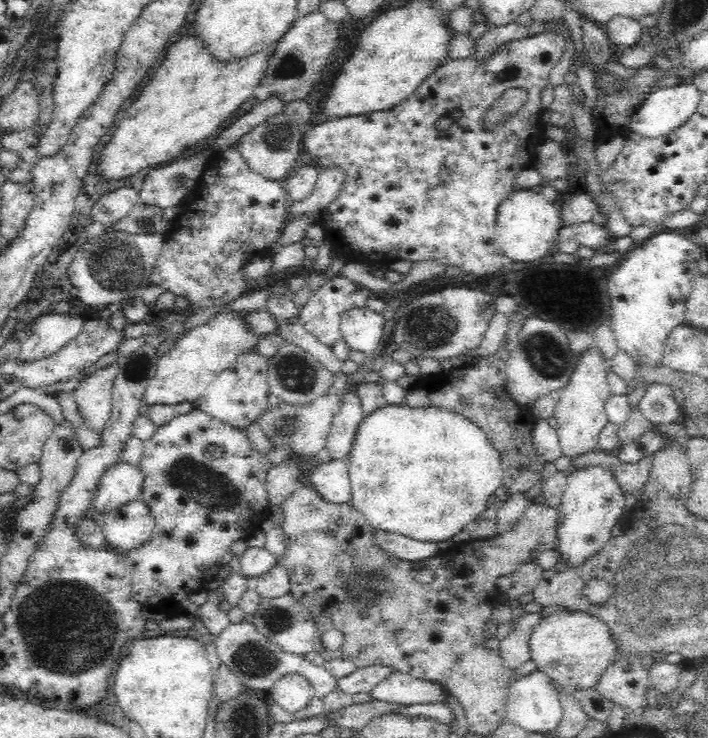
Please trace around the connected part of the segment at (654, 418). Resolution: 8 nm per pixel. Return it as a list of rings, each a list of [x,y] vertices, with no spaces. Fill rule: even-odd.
[[[647,383],[637,404],[645,420],[654,424],[679,422],[683,414],[674,401],[672,384]]]

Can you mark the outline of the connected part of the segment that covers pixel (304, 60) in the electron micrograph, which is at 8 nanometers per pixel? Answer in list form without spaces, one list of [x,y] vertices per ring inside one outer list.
[[[314,9],[296,17],[286,34],[274,45],[275,56],[261,86],[268,87],[274,96],[278,96],[285,102],[303,97],[308,86],[312,84],[316,72],[328,58],[328,54],[336,48],[336,38],[337,24],[332,22],[322,9]]]

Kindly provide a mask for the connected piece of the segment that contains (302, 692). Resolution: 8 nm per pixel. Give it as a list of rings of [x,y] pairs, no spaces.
[[[284,674],[269,688],[270,698],[290,714],[310,704],[315,688],[302,674]]]

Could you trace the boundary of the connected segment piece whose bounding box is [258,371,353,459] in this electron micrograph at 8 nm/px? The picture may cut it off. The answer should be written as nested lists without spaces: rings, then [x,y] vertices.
[[[340,371],[334,376],[334,384],[330,386],[329,394],[318,398],[310,406],[288,406],[283,402],[276,408],[269,408],[260,416],[260,423],[272,439],[272,446],[285,446],[292,450],[292,456],[309,458],[316,454],[323,454],[327,434],[329,433],[334,415],[341,407],[341,393],[353,379],[352,376]]]

